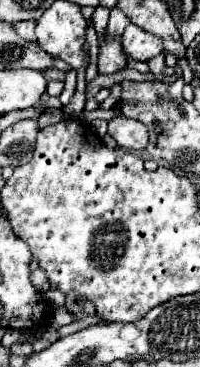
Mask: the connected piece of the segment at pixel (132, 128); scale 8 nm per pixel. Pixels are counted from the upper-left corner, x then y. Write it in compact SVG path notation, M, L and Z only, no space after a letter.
M122 115L108 121L108 135L112 135L120 147L130 151L140 151L148 145L146 125L134 119L126 119Z

